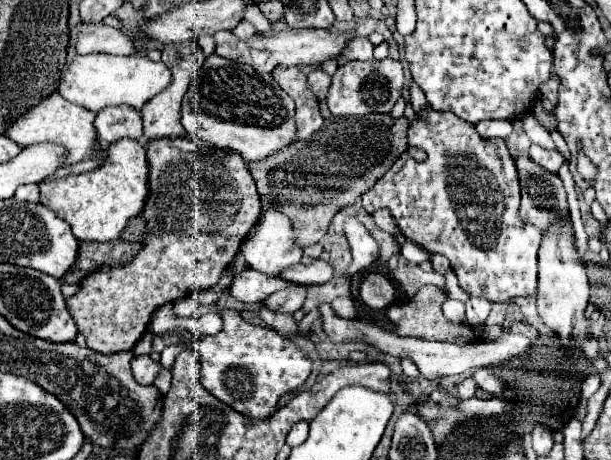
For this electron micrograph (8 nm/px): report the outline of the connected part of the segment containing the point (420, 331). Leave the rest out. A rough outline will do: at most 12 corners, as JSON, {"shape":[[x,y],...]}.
{"shape":[[424,285],[408,303],[388,309],[400,337],[468,343],[496,339],[442,315],[446,291]]}

